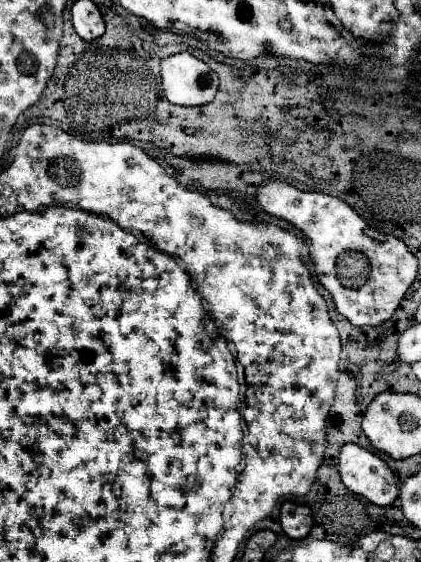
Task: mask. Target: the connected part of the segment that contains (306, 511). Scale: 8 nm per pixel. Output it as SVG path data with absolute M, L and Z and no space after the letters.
M285 501L281 507L281 527L291 539L303 539L313 527L311 509L293 501Z

